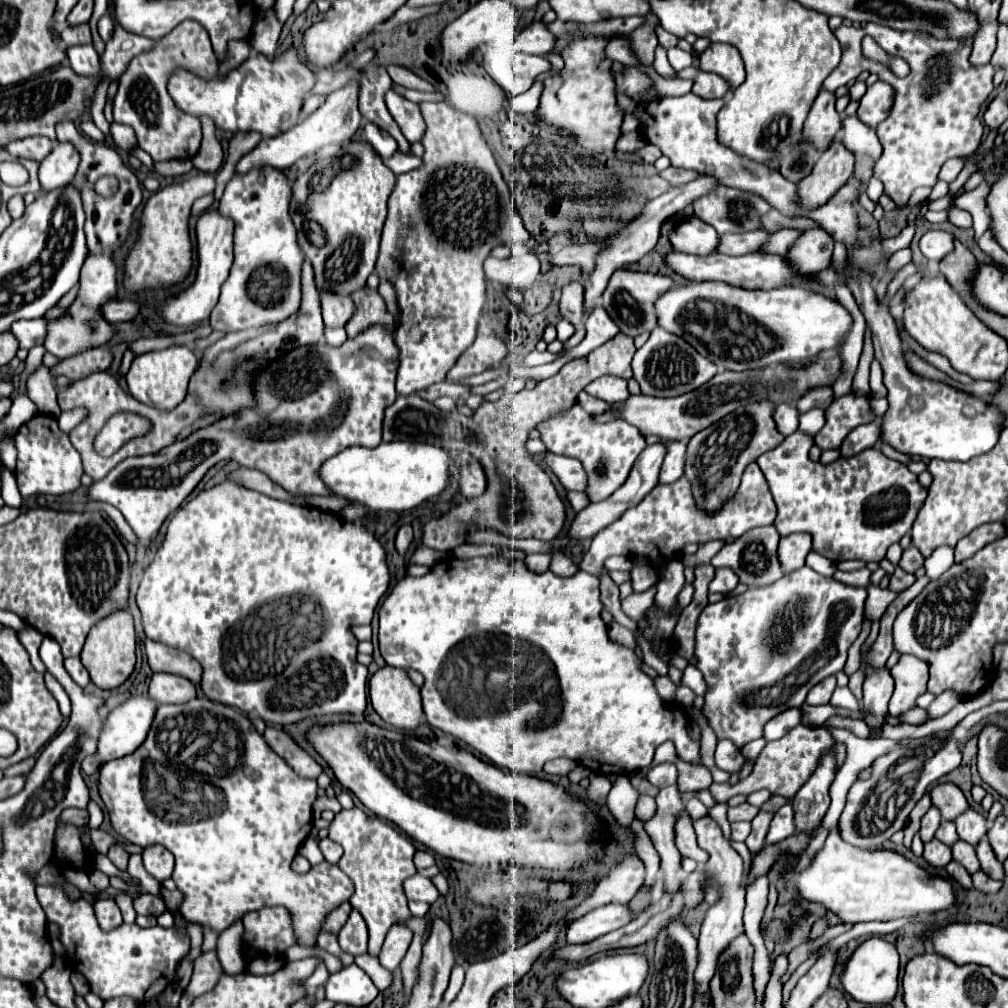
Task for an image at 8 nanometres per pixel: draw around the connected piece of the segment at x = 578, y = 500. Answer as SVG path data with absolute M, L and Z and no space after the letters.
M567 491L567 497L569 497L569 501L571 501L571 505L573 505L573 509L579 513L581 509L585 509L591 501L589 501L589 497L585 497L585 493L577 493L577 491Z

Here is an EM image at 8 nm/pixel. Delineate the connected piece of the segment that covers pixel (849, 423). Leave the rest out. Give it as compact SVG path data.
M847 393L825 409L825 419L827 423L815 435L815 445L821 449L837 449L851 429L875 421L875 413L869 405L867 395Z

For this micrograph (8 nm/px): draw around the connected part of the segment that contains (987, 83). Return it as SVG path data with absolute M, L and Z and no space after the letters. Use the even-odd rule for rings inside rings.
M865 23L861 29L851 27L837 27L835 37L839 39L841 45L841 63L837 65L837 69L833 69L833 73L823 81L823 87L829 91L835 91L841 85L847 85L849 79L859 77L859 71L871 71L877 73L881 81L889 83L895 87L897 95L895 95L895 105L891 115L877 127L877 137L883 145L883 153L877 159L877 163L873 165L873 177L877 177L883 183L883 191L885 195L889 195L893 199L893 203L897 207L905 205L907 199L911 197L913 189L917 187L933 187L939 175L939 169L943 167L943 163L951 157L963 157L973 153L979 143L981 143L981 135L983 135L983 123L979 119L979 111L983 101L987 99L987 95L993 91L993 65L979 65L973 67L969 63L969 53L971 53L971 41L949 41L949 39L937 39L937 37L929 37L929 33L917 33L917 31L897 31L897 29L889 29L885 25L877 25L877 23ZM861 37L873 37L875 43L891 57L901 57L909 63L911 71L907 77L897 77L887 65L879 63L879 61L871 61L861 53ZM941 65L949 65L947 77L941 73Z

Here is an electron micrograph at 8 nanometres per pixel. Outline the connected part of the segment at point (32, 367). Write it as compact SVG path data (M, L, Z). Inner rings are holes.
M43 345L33 347L25 360L25 368L19 373L19 395L25 395L25 383L27 383L28 376L34 372L40 365L43 364L43 356L46 350Z

